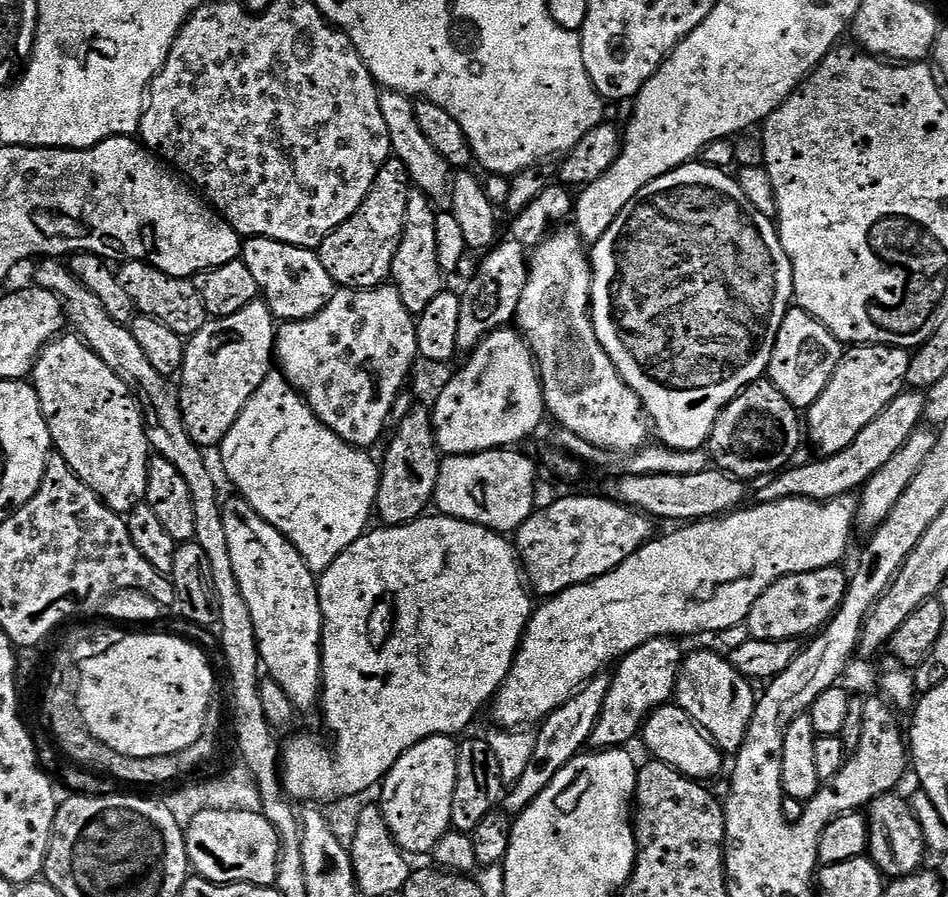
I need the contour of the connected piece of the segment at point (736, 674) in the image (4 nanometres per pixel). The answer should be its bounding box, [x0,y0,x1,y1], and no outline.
[674,651,758,754]

